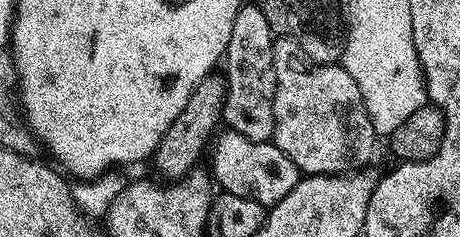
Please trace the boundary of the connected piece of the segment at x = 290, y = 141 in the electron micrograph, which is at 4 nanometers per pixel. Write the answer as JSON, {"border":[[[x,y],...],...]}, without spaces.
{"border":[[[275,39],[274,69],[276,70],[276,94],[274,95],[274,138],[273,144],[292,162],[296,162],[299,173],[311,176],[323,174],[345,174],[362,170],[374,156],[374,139],[376,133],[368,118],[368,110],[364,106],[364,98],[360,94],[360,86],[356,86],[356,78],[348,74],[341,63],[316,64],[308,59],[304,50],[295,40]]]}

